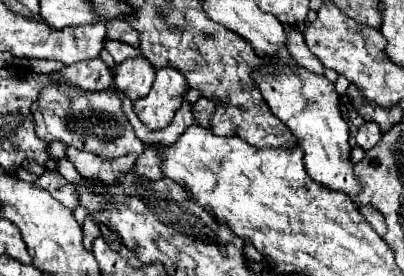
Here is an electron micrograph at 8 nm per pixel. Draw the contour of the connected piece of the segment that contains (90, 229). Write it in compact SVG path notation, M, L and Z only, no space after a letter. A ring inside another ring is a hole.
M86 216L84 224L82 224L82 232L84 232L84 248L92 248L92 240L100 236L100 228L96 226L96 222L92 220L92 216Z

